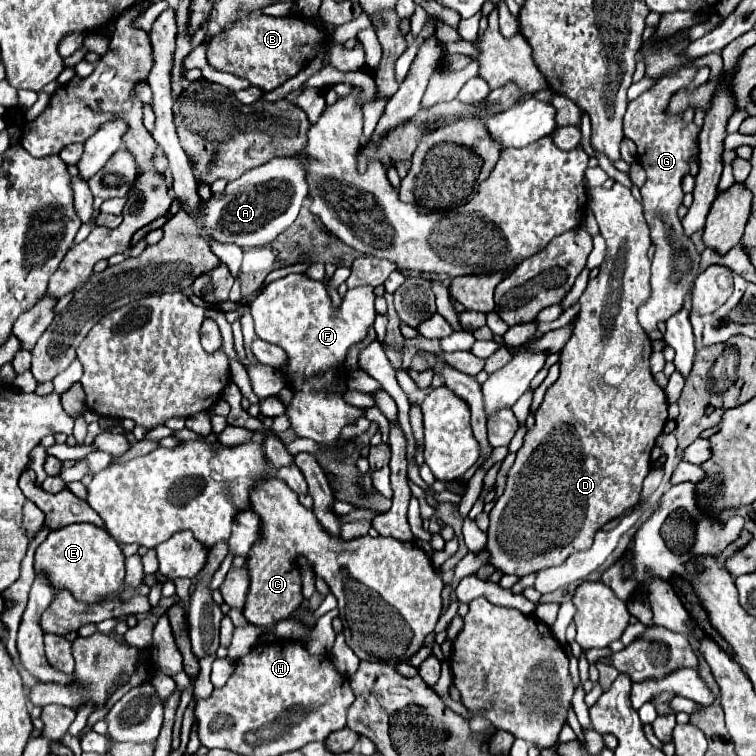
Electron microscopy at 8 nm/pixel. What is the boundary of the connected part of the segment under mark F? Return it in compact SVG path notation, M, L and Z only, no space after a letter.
M292 273L286 275L274 283L270 283L250 305L256 335L268 343L280 345L288 353L288 365L282 367L284 377L288 377L288 383L294 389L294 399L286 405L288 419L296 431L298 437L312 439L321 445L337 445L340 429L348 423L354 423L358 417L362 417L362 409L352 407L344 403L342 395L326 395L324 387L330 385L334 379L342 377L342 361L346 357L346 349L366 337L368 327L374 323L376 311L374 311L374 287L368 285L354 287L346 291L346 297L342 299L342 307L336 311L330 303L330 295L326 291L326 285L322 281L310 279L306 273Z

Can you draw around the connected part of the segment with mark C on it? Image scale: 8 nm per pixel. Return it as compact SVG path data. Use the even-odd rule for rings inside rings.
M274 479L270 485L262 485L258 493L254 493L254 513L262 517L262 541L252 549L248 557L248 571L250 571L250 591L244 607L244 617L258 627L270 627L280 619L286 619L294 613L304 600L302 595L301 575L296 564L296 557L304 555L308 561L312 561L312 569L318 577L322 577L330 591L338 599L340 619L344 623L344 637L348 647L358 655L358 659L364 661L382 661L396 665L400 661L408 661L422 645L424 637L434 631L438 617L442 613L442 589L444 583L436 575L432 561L424 549L420 549L412 541L398 541L394 537L370 537L364 535L360 539L342 541L334 539L328 533L324 533L322 525L318 525L318 519L314 513L298 503L298 495L288 487L282 485L282 481Z

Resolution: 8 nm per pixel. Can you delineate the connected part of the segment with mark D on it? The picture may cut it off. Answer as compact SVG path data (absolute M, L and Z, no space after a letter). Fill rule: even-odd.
M614 181L614 185L610 189L602 186L590 188L587 186L587 202L586 208L592 209L592 213L596 215L596 221L600 225L600 233L606 239L606 259L600 265L600 273L594 279L594 283L588 283L586 291L580 297L580 313L578 313L578 321L574 325L574 333L570 337L570 341L566 343L566 347L560 353L560 377L556 383L552 383L544 395L544 403L540 405L540 409L536 411L536 423L534 427L526 433L524 437L524 445L520 447L520 451L516 453L516 461L512 465L512 469L508 471L508 483L504 493L498 497L494 509L490 511L490 527L488 527L488 543L486 549L490 553L490 565L494 565L496 569L502 569L506 575L514 573L518 577L524 577L528 573L534 571L542 571L548 567L554 567L558 563L562 563L566 557L570 557L576 551L584 551L590 547L594 533L598 529L602 529L604 523L608 523L610 519L620 517L626 509L630 509L638 499L640 499L640 491L642 491L642 481L650 471L650 451L656 443L656 437L664 431L664 425L668 421L668 399L662 387L658 387L654 383L654 377L650 373L650 355L652 355L652 343L650 337L646 335L646 331L638 325L638 307L644 305L650 299L650 259L648 259L648 249L650 249L650 227L644 219L642 207L640 203L634 199L632 191L628 187L624 187L622 183Z

